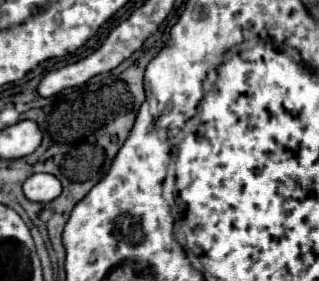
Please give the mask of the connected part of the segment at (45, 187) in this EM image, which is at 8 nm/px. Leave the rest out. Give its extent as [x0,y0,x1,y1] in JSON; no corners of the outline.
[23,173,63,203]

